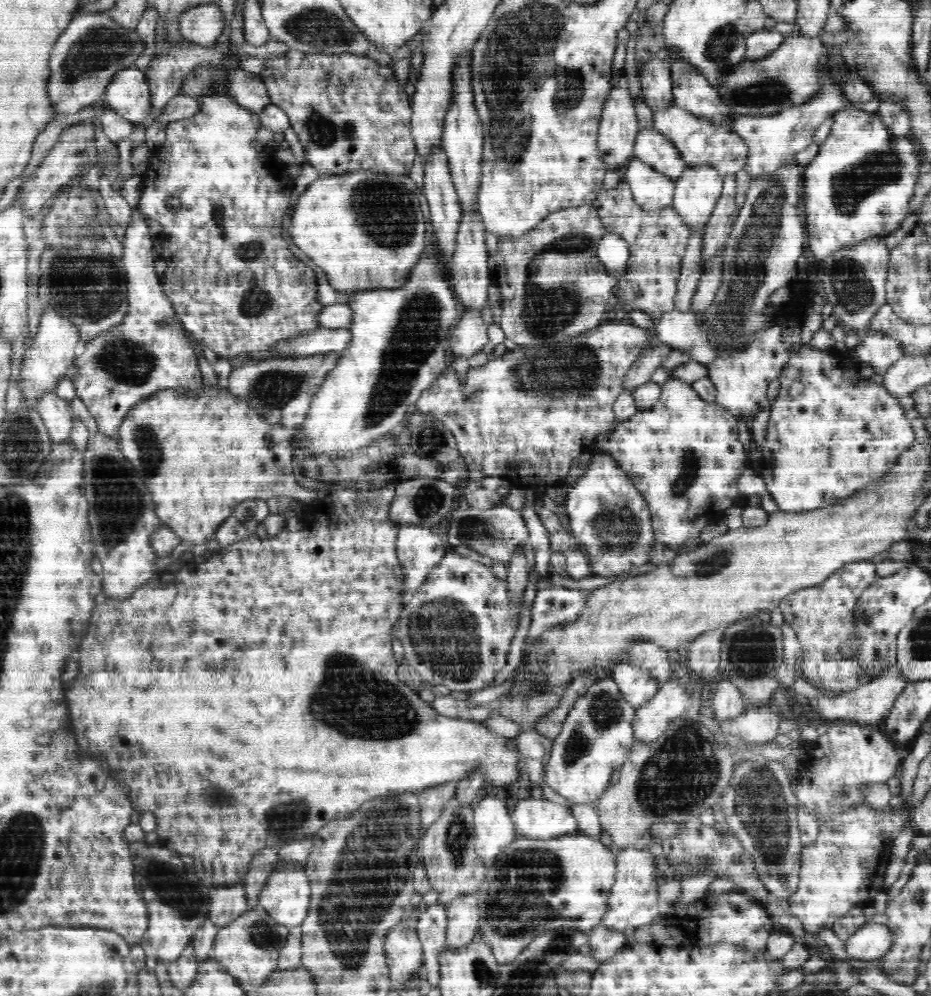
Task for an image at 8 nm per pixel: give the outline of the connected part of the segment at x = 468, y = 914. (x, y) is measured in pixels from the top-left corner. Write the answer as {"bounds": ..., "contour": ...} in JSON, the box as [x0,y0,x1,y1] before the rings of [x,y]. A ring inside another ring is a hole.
{"bounds":[446,896,478,946],"contour":[[[466,896],[466,900],[454,900],[448,910],[448,934],[446,944],[466,946],[472,942],[478,930],[478,896]]]}

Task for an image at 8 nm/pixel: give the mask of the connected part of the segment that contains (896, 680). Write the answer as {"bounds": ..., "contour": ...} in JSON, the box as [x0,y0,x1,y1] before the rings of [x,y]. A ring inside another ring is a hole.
{"bounds":[815,664,908,724],"contour":[[[895,664],[895,666],[890,666],[884,675],[878,676],[877,679],[873,679],[866,685],[861,685],[853,692],[831,698],[820,696],[820,698],[815,699],[817,712],[823,721],[842,719],[854,720],[854,723],[857,724],[880,724],[887,714],[890,713],[896,698],[903,692],[906,684],[908,683],[900,677]]]}

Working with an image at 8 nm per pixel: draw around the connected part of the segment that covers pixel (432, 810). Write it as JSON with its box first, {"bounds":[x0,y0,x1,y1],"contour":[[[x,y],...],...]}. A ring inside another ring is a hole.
{"bounds":[416,783,457,830],"contour":[[[457,783],[416,792],[420,805],[420,822],[426,830],[440,815],[446,802],[456,795]]]}

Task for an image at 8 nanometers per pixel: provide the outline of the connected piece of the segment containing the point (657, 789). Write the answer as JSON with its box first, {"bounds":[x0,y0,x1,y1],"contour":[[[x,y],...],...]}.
{"bounds":[596,715,737,850],"contour":[[[685,715],[676,718],[664,731],[661,737],[652,743],[634,741],[626,762],[620,769],[620,780],[607,788],[596,805],[601,828],[610,834],[620,848],[648,850],[653,842],[649,833],[650,827],[668,818],[674,812],[692,813],[697,816],[701,811],[712,808],[719,802],[719,798],[732,781],[733,772],[737,764],[732,751],[718,745],[712,731],[700,722],[688,720]]]}

